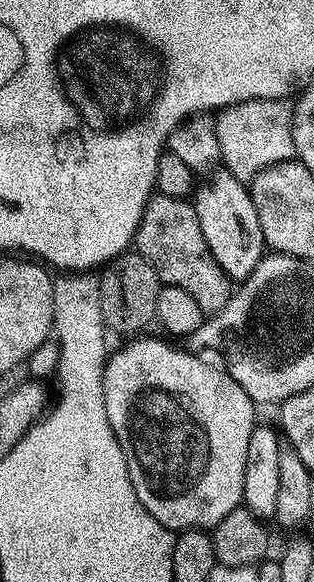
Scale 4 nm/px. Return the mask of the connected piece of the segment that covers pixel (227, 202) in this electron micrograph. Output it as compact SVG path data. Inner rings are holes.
M215 170L203 180L206 181L203 184L201 181L193 193L192 203L196 218L200 218L204 242L208 242L212 258L216 258L220 270L224 270L231 281L246 280L268 252L264 230L260 230L260 218L256 215L249 187L225 170Z

